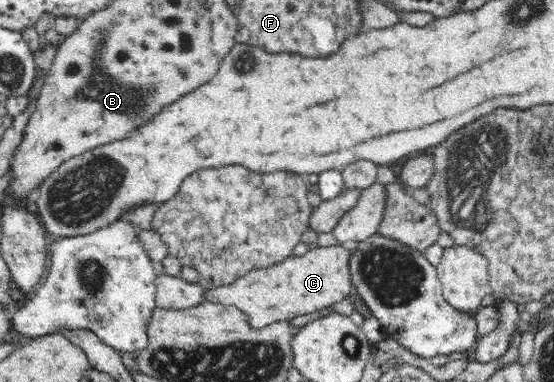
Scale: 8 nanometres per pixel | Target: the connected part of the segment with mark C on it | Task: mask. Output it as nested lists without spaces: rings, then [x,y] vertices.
[[[341,245],[319,246],[305,255],[291,255],[272,266],[255,268],[229,285],[208,285],[205,300],[243,310],[253,329],[260,330],[278,321],[290,322],[293,318],[328,308],[349,296],[352,286],[349,257],[351,251]]]

